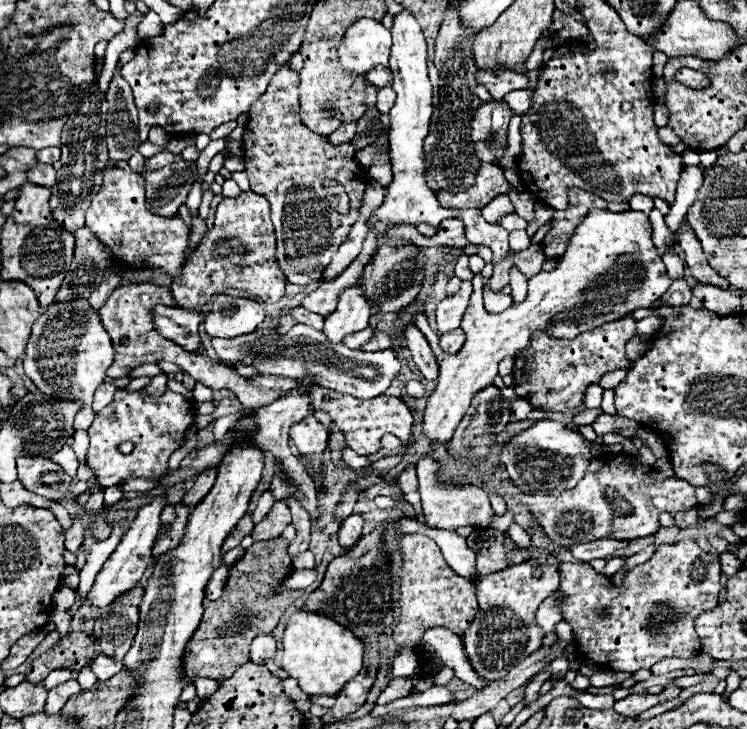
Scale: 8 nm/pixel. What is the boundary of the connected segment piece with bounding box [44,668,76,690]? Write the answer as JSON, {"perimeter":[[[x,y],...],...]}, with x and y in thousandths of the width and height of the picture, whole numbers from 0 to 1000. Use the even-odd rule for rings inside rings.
{"perimeter":[[[80,916],[80,919],[72,919],[72,922],[64,925],[64,930],[59,933],[59,941],[62,941],[64,947],[70,947],[72,941],[78,941],[78,938],[83,938],[83,936],[91,936],[91,933],[96,933],[99,927],[102,927],[102,922]]]}

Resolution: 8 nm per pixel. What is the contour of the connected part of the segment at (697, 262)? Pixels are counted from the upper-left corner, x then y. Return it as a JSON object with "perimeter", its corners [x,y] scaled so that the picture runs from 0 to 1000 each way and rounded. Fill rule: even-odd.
{"perimeter":[[[918,313],[918,316],[910,316],[908,321],[908,332],[918,348],[918,359],[921,359],[921,368],[926,373],[926,379],[940,387],[940,390],[953,390],[953,392],[961,392],[961,395],[975,395],[975,384],[969,384],[959,370],[950,368],[948,362],[948,354],[942,351],[940,346],[940,337],[937,337],[937,329],[932,326],[929,316],[926,313]]]}

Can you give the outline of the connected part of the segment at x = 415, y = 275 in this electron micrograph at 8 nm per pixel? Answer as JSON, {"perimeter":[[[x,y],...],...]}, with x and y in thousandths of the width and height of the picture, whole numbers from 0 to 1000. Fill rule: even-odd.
{"perimeter":[[[546,332],[541,340],[509,340],[503,351],[487,365],[487,403],[498,417],[506,417],[511,428],[533,428],[557,412],[568,387],[568,351],[557,335]]]}

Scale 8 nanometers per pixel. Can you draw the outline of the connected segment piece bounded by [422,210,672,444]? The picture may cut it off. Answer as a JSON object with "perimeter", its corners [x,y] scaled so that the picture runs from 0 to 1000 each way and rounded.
{"perimeter":[[[793,288],[766,321],[747,368],[742,373],[720,373],[712,379],[707,387],[707,409],[672,431],[651,428],[645,379],[637,376],[632,384],[629,420],[618,436],[624,469],[616,483],[597,487],[588,498],[589,519],[568,560],[565,593],[576,606],[602,606],[632,554],[632,546],[661,524],[669,494],[704,477],[712,455],[726,453],[744,464],[771,464],[809,442],[835,436],[857,420],[867,422],[897,390],[900,384],[892,376],[892,365],[873,335],[870,302],[865,294],[849,288],[830,294]]]}

